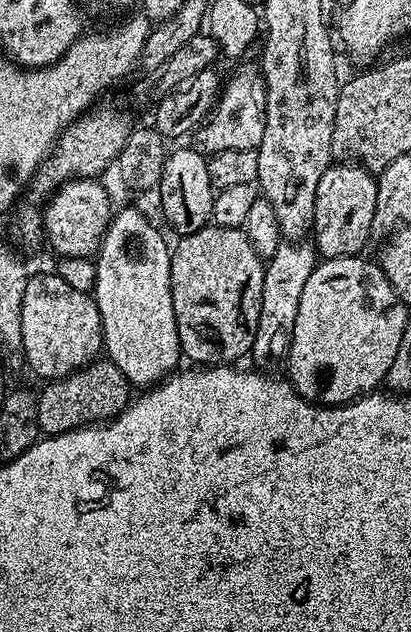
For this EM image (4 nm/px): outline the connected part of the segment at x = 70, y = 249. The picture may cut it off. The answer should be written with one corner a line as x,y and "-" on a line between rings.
99,178
70,179
61,187
57,187
47,200
42,211
42,231
45,242
48,241
59,258
87,259
98,252
108,222
114,214
112,199
100,182

